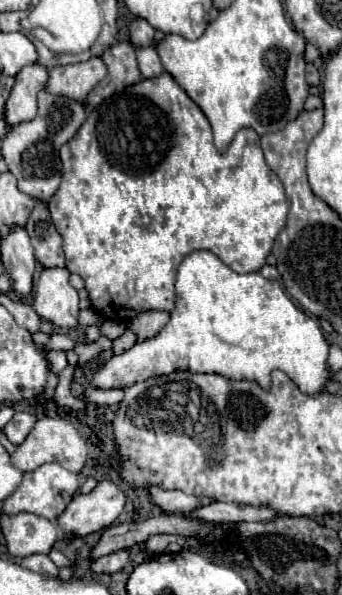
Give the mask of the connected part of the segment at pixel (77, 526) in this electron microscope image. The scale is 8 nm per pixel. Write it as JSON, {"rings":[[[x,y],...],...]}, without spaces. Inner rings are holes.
{"rings":[[[103,479],[89,493],[73,497],[69,507],[57,519],[63,533],[89,535],[93,531],[109,527],[123,511],[127,493],[111,479]]]}

